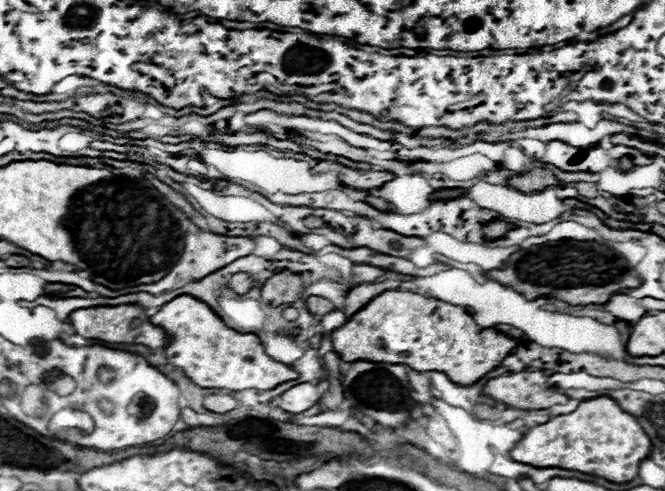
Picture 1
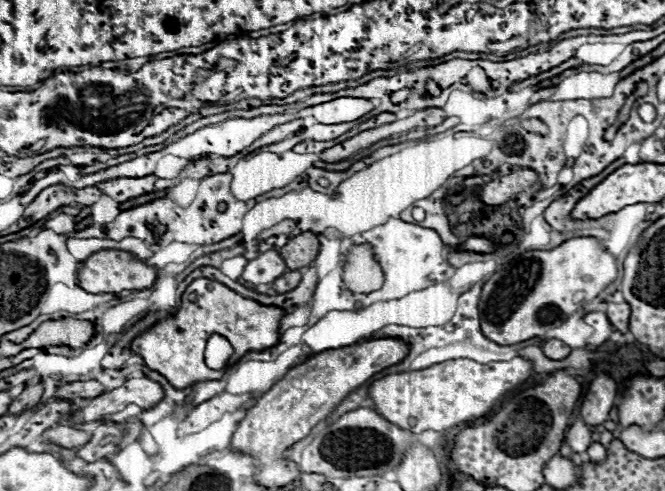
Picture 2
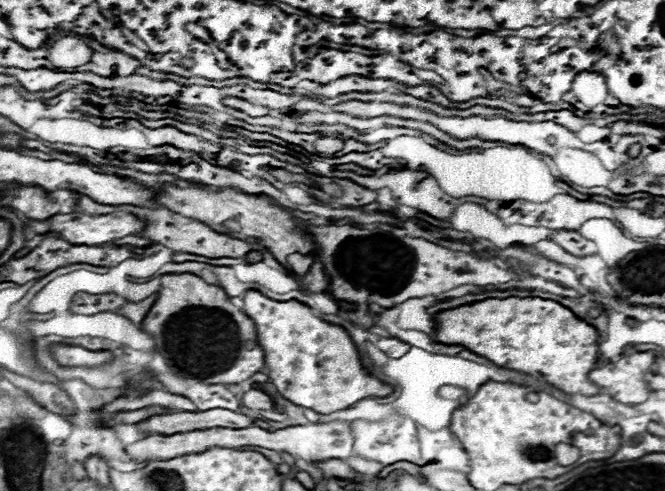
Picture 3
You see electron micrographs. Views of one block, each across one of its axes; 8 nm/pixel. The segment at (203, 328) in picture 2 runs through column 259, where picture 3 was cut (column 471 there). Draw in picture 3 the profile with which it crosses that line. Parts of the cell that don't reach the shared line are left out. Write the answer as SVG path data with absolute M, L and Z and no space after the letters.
M518 296L486 298L486 300L480 300L474 304L464 304L454 310L442 310L436 314L432 338L442 344L460 344L460 346L488 358L496 366L530 374L538 380L552 384L554 388L560 388L566 394L592 396L592 394L600 392L600 388L594 382L590 382L586 376L596 366L598 332L594 326L586 324L574 312L570 312L566 306L562 306L554 300L518 298Z

